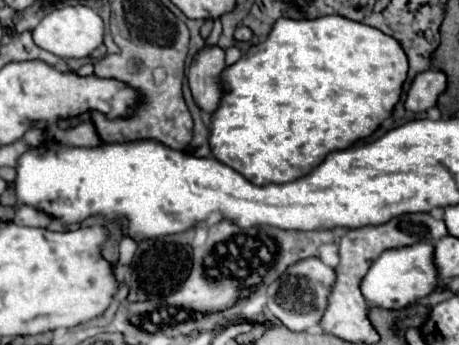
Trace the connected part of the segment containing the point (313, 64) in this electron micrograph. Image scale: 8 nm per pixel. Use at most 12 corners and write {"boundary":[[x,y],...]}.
{"boundary":[[280,18],[220,74],[212,156],[294,182],[400,100],[394,38]]}

